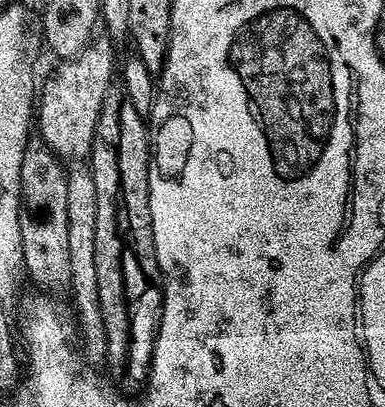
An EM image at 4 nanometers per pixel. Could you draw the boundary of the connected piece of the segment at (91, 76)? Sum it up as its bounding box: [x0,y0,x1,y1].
[35,37,115,161]

